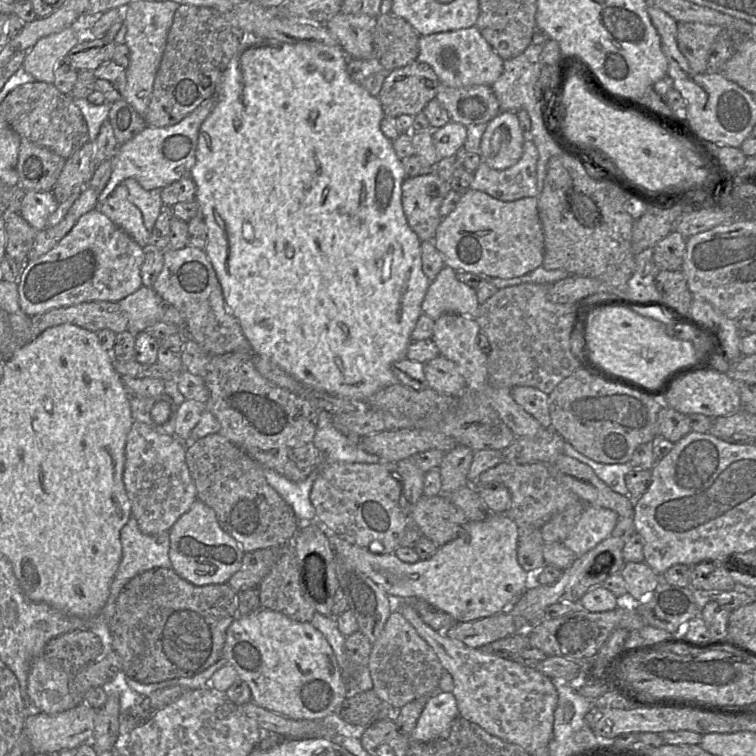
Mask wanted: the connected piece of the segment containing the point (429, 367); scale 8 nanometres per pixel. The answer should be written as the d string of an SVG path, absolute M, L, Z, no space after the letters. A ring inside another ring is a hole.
M442 355L424 363L428 388L436 392L458 396L466 389L465 378L459 367Z

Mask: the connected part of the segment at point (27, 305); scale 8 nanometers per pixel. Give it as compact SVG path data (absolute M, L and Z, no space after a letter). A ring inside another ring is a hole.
M99 208L82 215L73 228L44 255L26 260L18 280L21 310L33 317L49 310L91 301L119 302L142 286L141 267L146 249L140 247L123 229L106 217Z

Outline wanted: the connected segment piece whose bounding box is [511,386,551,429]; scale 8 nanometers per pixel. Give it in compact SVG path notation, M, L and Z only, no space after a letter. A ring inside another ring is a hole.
M516 386L511 389L513 400L532 415L545 429L551 429L548 396L530 386Z

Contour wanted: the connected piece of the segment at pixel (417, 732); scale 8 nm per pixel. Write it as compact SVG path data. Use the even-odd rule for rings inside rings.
M437 691L425 704L415 728L410 734L411 742L429 742L447 738L454 719L459 715L456 700L451 692Z

